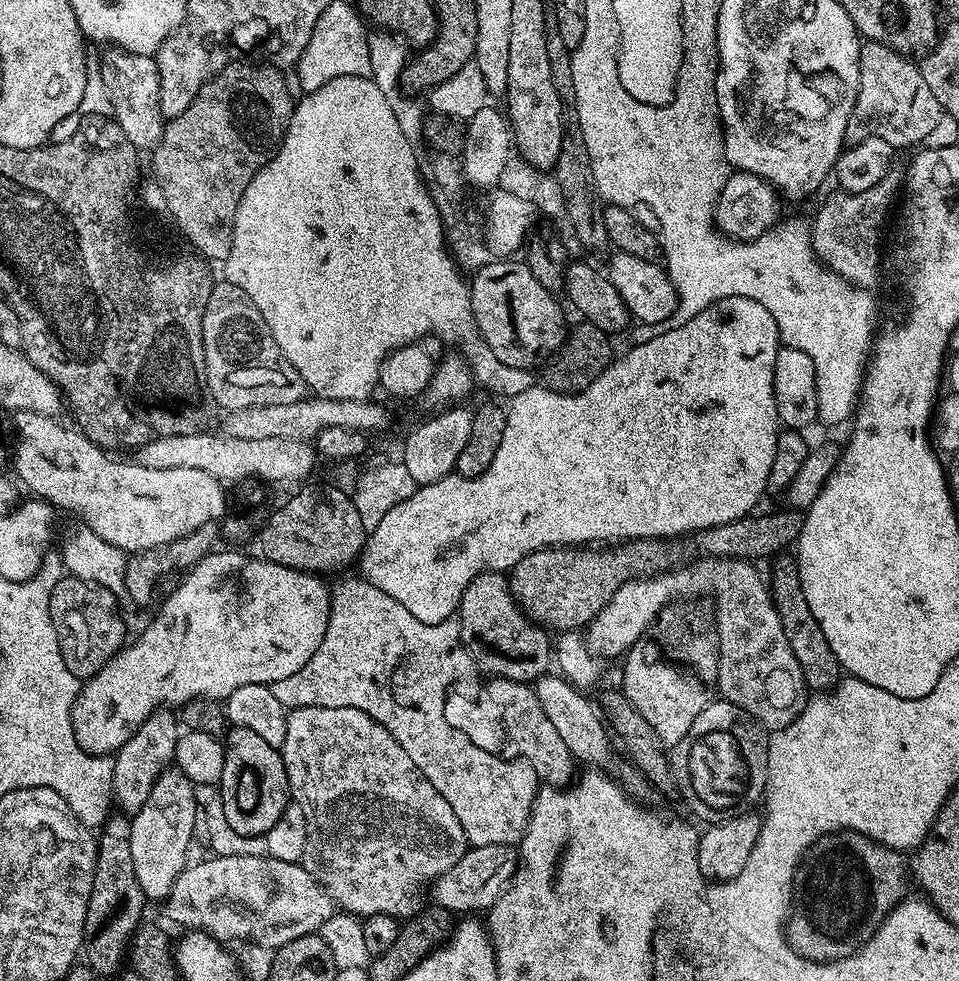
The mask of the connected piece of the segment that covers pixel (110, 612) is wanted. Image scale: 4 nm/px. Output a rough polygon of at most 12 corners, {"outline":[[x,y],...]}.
{"outline":[[66,580],[50,618],[70,674],[95,676],[126,643],[111,587]]}

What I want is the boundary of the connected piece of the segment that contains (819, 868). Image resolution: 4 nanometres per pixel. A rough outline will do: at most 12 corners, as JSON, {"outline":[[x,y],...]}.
{"outline":[[860,832],[796,869],[788,945],[841,960],[908,888],[905,853]]}

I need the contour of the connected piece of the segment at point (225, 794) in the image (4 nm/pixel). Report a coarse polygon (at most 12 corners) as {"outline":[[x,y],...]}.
{"outline":[[229,727],[218,799],[265,837],[290,802],[281,749]]}

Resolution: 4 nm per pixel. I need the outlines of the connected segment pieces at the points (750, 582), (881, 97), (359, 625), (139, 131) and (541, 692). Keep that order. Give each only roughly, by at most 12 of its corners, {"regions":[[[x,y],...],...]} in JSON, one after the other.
{"regions":[[[751,559],[628,580],[588,624],[623,657],[672,596],[712,595],[719,695],[765,729],[808,704]],[[860,46],[845,141],[923,145],[942,109],[909,57]],[[368,580],[322,646],[271,684],[394,734],[471,847],[519,845],[542,781],[450,726],[459,619]],[[100,56],[111,115],[137,150],[164,136],[152,56]],[[563,675],[535,681],[538,702],[570,754],[600,766],[601,709]]]}

